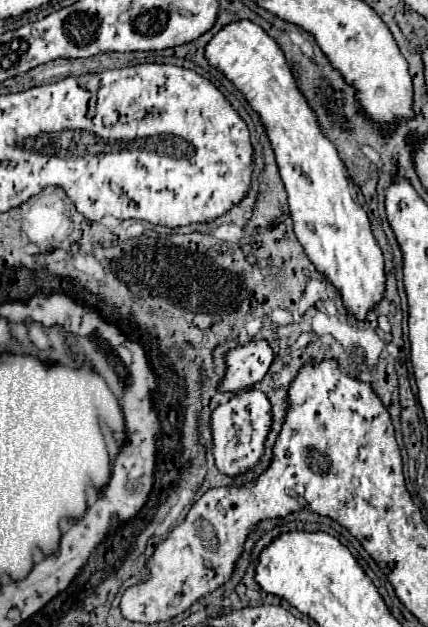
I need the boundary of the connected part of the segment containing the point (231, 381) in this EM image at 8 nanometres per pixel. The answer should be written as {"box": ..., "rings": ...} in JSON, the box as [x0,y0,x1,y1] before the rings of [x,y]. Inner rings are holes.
{"box":[220,339,274,393],"rings":[[[256,339],[256,341],[250,341],[248,345],[232,349],[226,355],[228,369],[220,389],[238,393],[240,389],[254,387],[258,381],[262,381],[262,377],[270,369],[272,359],[274,359],[274,353],[264,339]]]}

